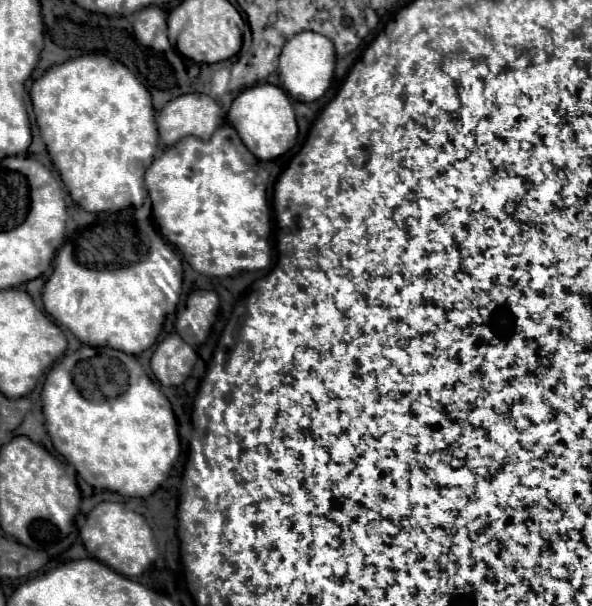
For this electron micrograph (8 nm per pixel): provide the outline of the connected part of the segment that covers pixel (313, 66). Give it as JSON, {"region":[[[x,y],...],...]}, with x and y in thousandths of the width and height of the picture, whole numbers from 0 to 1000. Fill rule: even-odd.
{"region":[[[508,53],[481,69],[478,86],[471,92],[471,125],[485,155],[505,168],[539,165],[563,129],[566,112],[566,79],[556,63],[535,53]]]}

